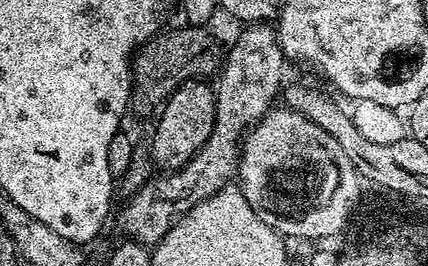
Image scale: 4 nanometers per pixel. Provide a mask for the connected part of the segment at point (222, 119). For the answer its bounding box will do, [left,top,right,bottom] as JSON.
[120,24,286,248]

